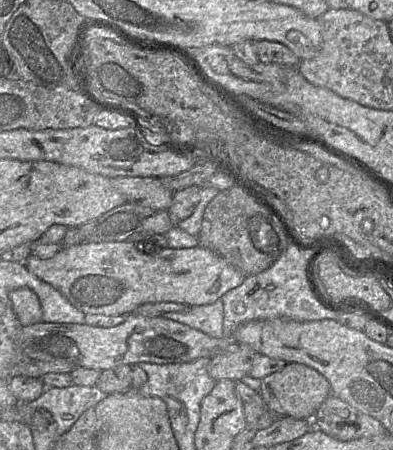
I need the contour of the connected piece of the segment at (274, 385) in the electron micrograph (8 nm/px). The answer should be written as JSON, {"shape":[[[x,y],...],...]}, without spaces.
{"shape":[[[287,363],[282,370],[262,379],[260,394],[267,408],[276,417],[312,419],[321,404],[331,394],[331,386],[316,369],[301,363]]]}

